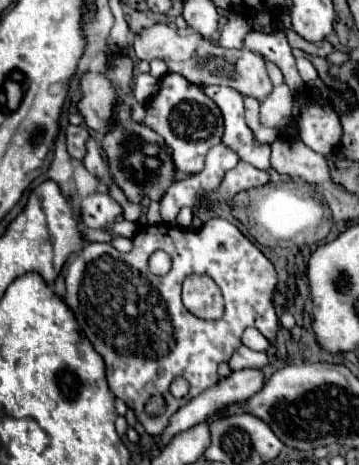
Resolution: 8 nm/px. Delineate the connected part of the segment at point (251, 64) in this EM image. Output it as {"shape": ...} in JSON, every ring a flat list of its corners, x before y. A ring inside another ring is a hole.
{"shape":[[153,24,149,28,143,28,139,34,135,34,133,42,135,56,139,60,155,60,161,58,169,72,177,72,199,86,219,84,219,86,231,86,239,90,243,96,255,96,257,100,263,100,271,92,271,80,267,76,265,62,259,54,251,50,229,50,223,48,207,38,203,38,199,32,191,30,189,34,179,34,171,24]]}

